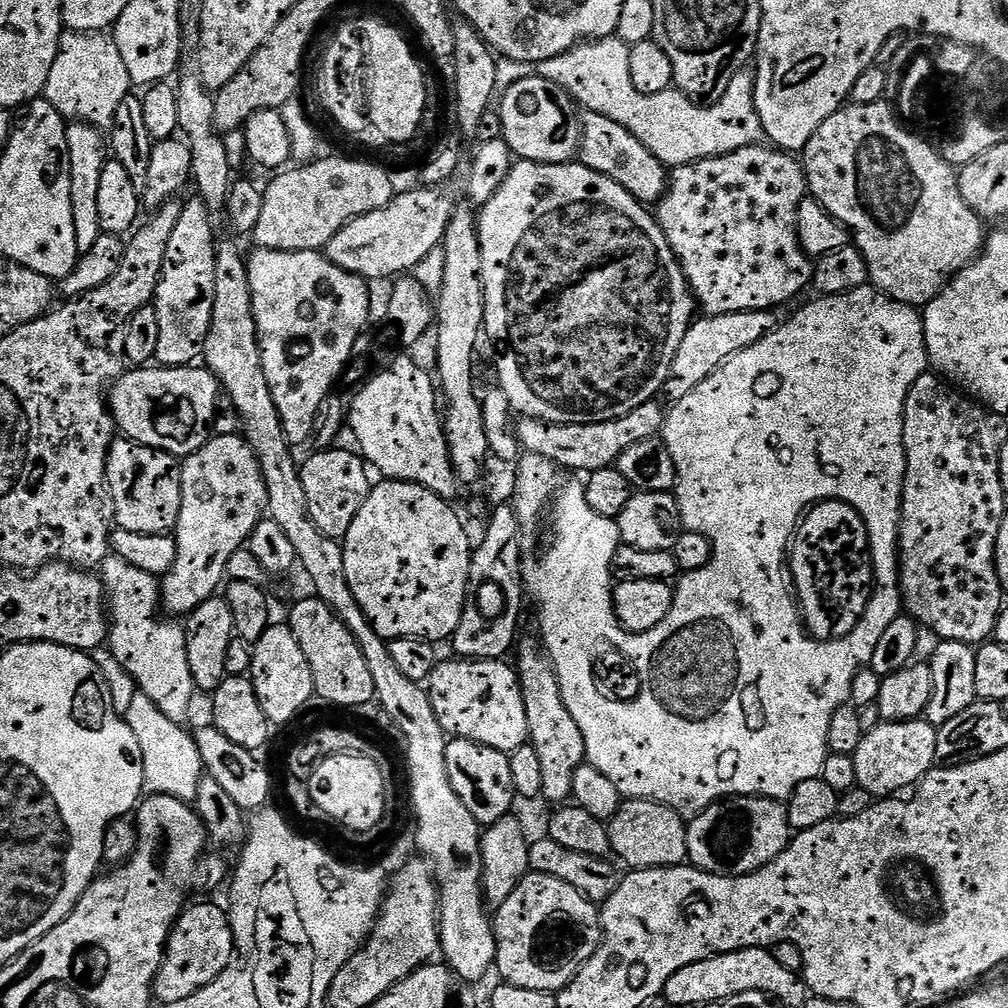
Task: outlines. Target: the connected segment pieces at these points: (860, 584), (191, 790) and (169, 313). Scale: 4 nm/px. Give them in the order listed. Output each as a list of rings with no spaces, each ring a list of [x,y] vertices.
[[[833,497],[817,501],[814,510],[805,513],[802,518],[806,526],[800,532],[799,544],[796,544],[798,550],[794,554],[794,572],[800,586],[796,602],[800,604],[800,616],[808,616],[809,633],[818,646],[839,646],[847,642],[860,629],[861,624],[867,621],[868,604],[875,587],[872,566],[874,546],[869,545],[871,527],[865,523],[862,515],[859,507],[846,503],[843,498]]]
[[[136,694],[122,715],[130,730],[134,730],[138,746],[142,746],[144,792],[148,796],[173,796],[179,800],[195,801],[202,779],[202,765],[193,733],[187,732],[177,721],[166,718],[166,714],[162,714],[162,710],[158,710],[158,706],[143,694]]]
[[[193,198],[187,201],[182,210],[182,218],[178,218],[178,226],[174,226],[174,234],[170,234],[170,246],[166,246],[166,262],[162,266],[162,274],[158,282],[158,290],[154,307],[158,314],[158,323],[162,335],[158,337],[158,354],[155,363],[169,368],[191,365],[201,359],[204,343],[210,334],[210,326],[214,318],[214,262],[216,261],[217,237],[212,237],[213,217],[203,200]]]

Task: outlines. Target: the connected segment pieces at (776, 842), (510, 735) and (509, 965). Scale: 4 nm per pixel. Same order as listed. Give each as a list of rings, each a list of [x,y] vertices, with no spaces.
[[[734,796],[691,817],[688,824],[688,860],[704,872],[719,876],[745,876],[778,859],[793,835],[787,807],[779,799]]]
[[[441,659],[426,684],[442,730],[457,740],[473,740],[499,752],[512,753],[529,743],[526,706],[517,669],[503,659]]]
[[[529,871],[497,912],[500,913],[494,916],[495,971],[500,971],[503,983],[526,986],[526,990],[559,993],[600,949],[604,938],[597,905],[574,890],[574,886],[534,871]]]

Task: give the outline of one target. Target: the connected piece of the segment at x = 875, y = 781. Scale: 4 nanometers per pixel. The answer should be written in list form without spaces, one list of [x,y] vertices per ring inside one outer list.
[[[927,719],[893,720],[881,722],[874,730],[864,734],[858,750],[852,756],[856,770],[856,782],[859,787],[865,788],[873,798],[892,798],[903,788],[911,789],[924,779],[927,772],[932,771],[936,764],[936,730],[937,725],[928,723]]]

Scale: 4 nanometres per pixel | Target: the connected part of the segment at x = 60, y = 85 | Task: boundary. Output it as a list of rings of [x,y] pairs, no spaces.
[[[71,30],[61,33],[58,54],[47,75],[42,96],[65,119],[92,124],[101,130],[111,129],[117,111],[131,90],[129,70],[111,33]]]

